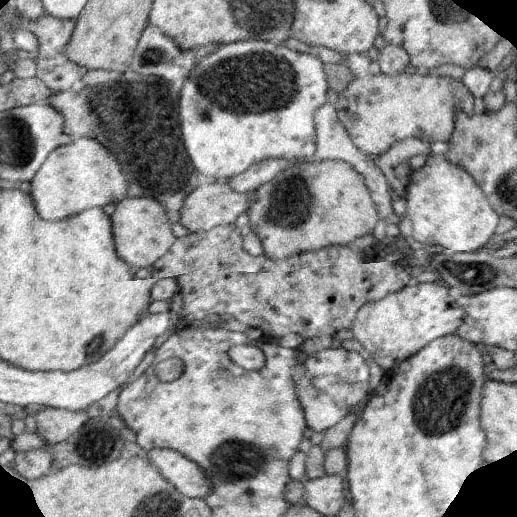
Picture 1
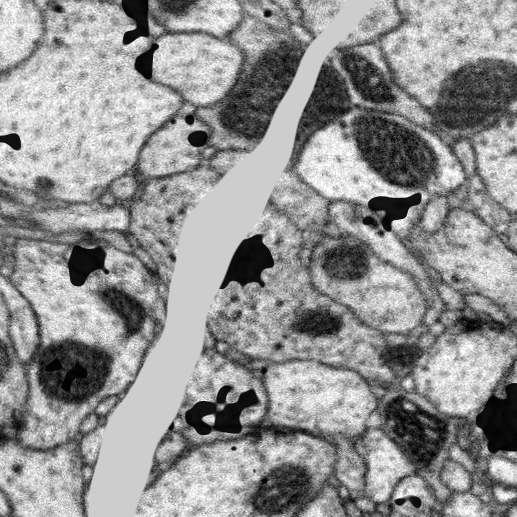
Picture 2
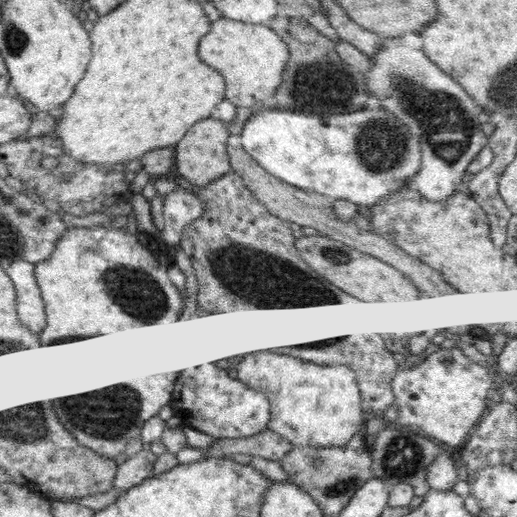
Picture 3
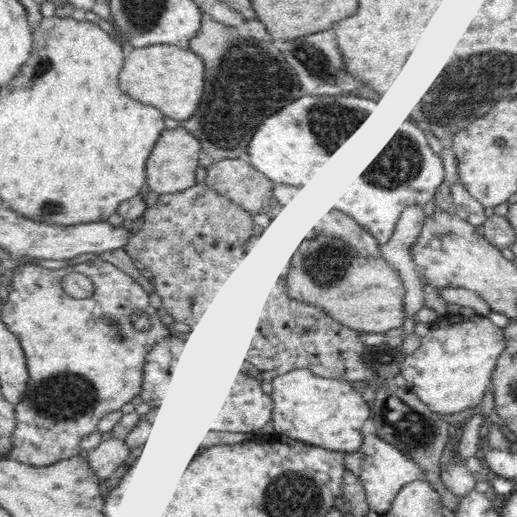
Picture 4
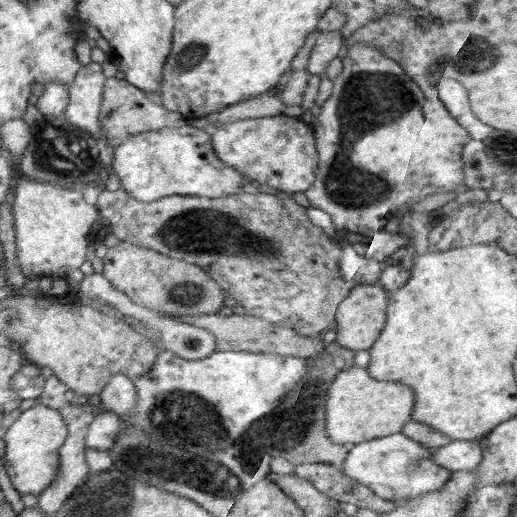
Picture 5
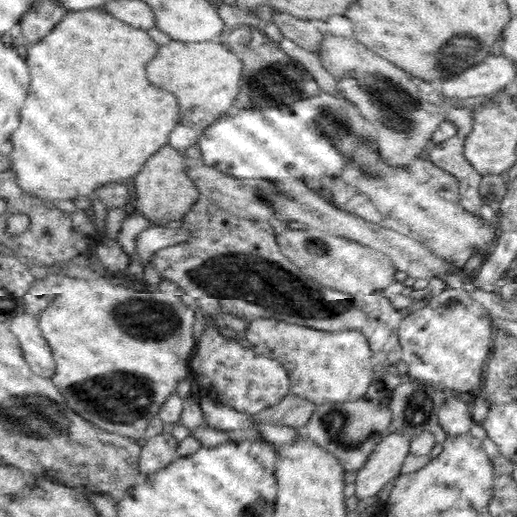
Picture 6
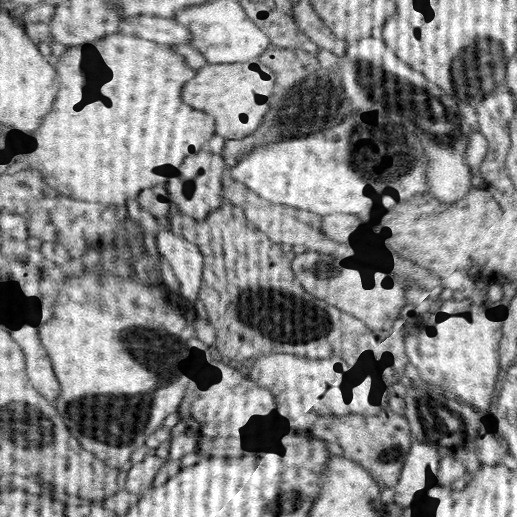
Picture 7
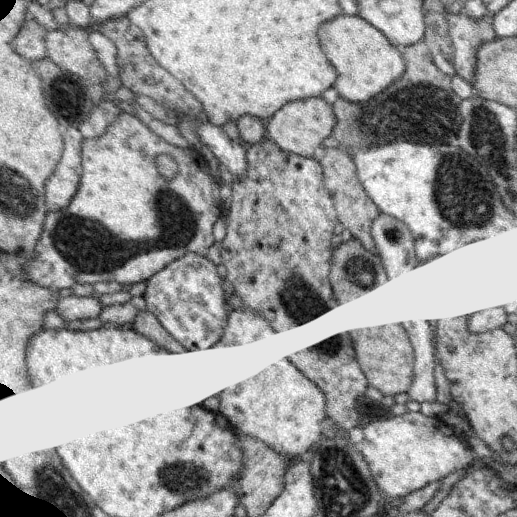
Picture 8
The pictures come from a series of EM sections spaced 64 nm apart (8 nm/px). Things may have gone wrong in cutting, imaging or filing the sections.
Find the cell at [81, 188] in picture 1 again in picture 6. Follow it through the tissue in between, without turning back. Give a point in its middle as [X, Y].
[206, 77]

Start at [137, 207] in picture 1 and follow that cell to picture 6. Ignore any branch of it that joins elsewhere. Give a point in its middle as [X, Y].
[166, 194]

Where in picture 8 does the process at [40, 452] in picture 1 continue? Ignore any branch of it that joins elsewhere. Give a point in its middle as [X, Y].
[30, 44]

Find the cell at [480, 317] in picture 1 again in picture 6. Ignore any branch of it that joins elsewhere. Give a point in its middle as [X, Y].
[386, 463]

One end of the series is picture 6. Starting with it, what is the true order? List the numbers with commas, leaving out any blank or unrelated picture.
6, 3, 7, 5, 8, 2, 4, 1

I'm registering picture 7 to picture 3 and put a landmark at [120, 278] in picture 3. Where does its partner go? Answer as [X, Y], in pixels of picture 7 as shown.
[138, 338]

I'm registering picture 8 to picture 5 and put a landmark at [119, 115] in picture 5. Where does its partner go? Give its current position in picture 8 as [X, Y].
[274, 476]

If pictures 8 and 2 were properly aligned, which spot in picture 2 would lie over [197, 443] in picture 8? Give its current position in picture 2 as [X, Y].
[270, 460]

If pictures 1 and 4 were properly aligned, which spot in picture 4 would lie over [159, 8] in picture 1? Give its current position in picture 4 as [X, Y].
[346, 26]

